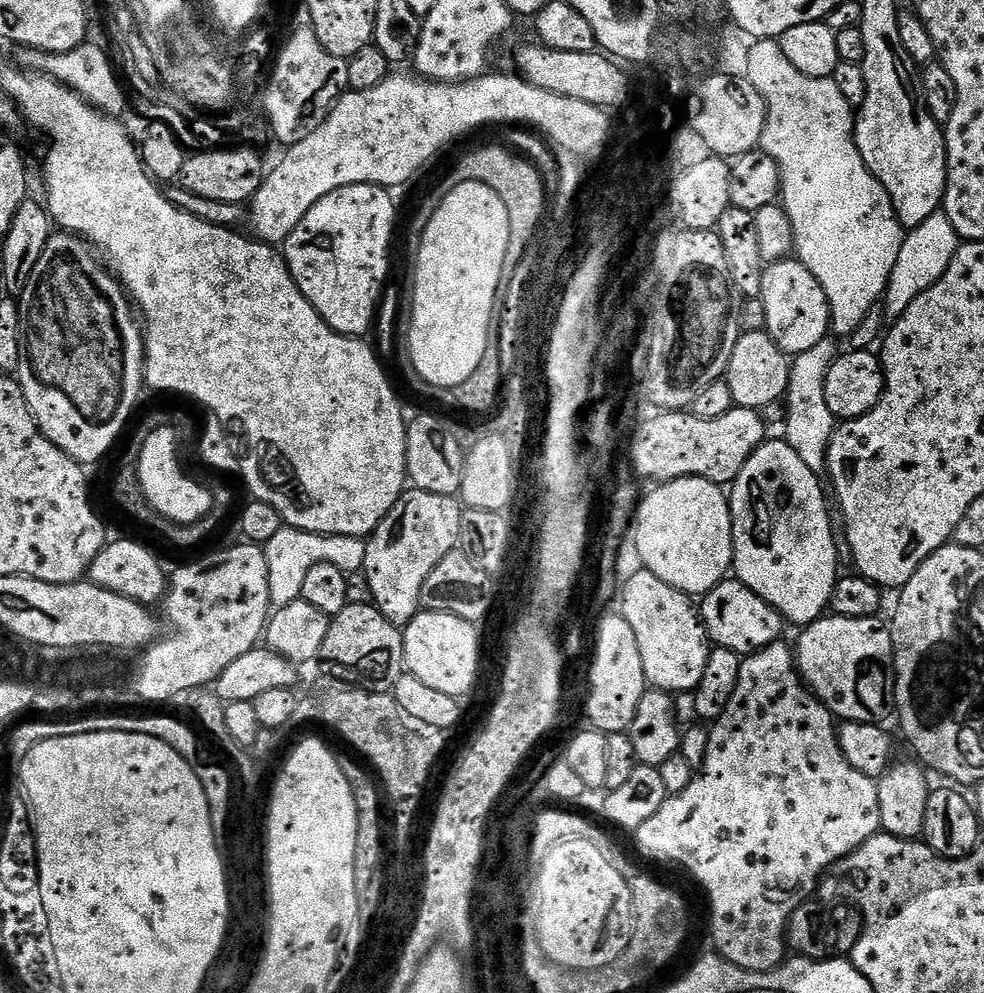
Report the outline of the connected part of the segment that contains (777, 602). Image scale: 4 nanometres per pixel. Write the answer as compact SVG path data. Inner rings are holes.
M784 438L765 439L744 465L730 488L732 505L732 568L735 579L781 613L789 625L807 626L829 611L841 571L827 516L825 485L821 477L798 458Z

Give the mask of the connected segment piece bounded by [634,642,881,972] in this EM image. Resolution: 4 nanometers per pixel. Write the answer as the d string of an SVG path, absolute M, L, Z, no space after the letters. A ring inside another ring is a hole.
M777 642L766 646L759 652L752 655L745 655L740 662L740 673L738 674L738 686L734 686L734 695L730 697L730 702L726 706L726 710L722 710L722 714L715 720L710 728L710 746L706 750L706 762L693 775L690 786L686 786L686 790L669 795L666 802L662 802L662 810L658 810L658 814L654 814L654 818L650 818L647 822L642 822L642 826L638 826L638 830L634 834L636 844L648 856L661 856L664 860L673 860L676 864L681 864L702 887L708 891L708 900L712 903L712 940L716 943L715 951L719 953L723 959L727 960L729 964L744 968L748 972L772 972L781 964L785 963L786 955L784 956L784 948L789 947L788 942L788 924L792 921L792 915L803 906L809 903L813 898L812 891L816 888L816 883L820 879L825 879L826 873L831 869L832 865L838 863L840 860L845 860L854 850L858 850L858 846L862 846L868 841L871 836L877 835L881 831L880 827L880 811L878 810L878 790L876 789L877 781L866 778L866 774L858 774L858 770L854 770L854 766L850 766L850 762L846 762L846 754L842 754L840 743L836 737L838 731L837 721L834 719L831 710L808 691L807 687L802 683L800 678L800 669L796 666L796 658L794 655L794 648L791 643Z

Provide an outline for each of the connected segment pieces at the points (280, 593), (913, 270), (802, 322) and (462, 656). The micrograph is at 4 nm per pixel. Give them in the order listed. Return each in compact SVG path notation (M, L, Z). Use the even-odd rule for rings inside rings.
M287 526L278 530L270 542L263 544L266 554L266 570L270 570L270 598L273 609L286 606L300 599L302 582L306 582L306 573L318 562L330 562L346 574L361 571L366 558L367 543L359 536L323 536L317 532L304 532L301 528Z
M942 214L926 218L922 226L911 229L905 235L902 250L898 250L898 262L894 262L892 277L884 292L882 307L885 321L896 320L904 313L906 306L910 306L914 298L918 298L918 294L934 286L934 282L938 282L938 278L946 274L946 266L950 266L957 247L958 237L954 226Z
M789 258L767 265L759 298L765 303L765 329L789 357L795 358L810 350L829 335L832 319L828 299L822 286L818 286L818 278L814 278L814 274L810 274L799 260Z
M421 611L408 624L403 625L404 634L404 667L414 678L419 678L426 686L438 690L442 694L450 694L457 698L464 695L476 684L480 676L480 636L477 625L469 620L458 618L454 614Z

